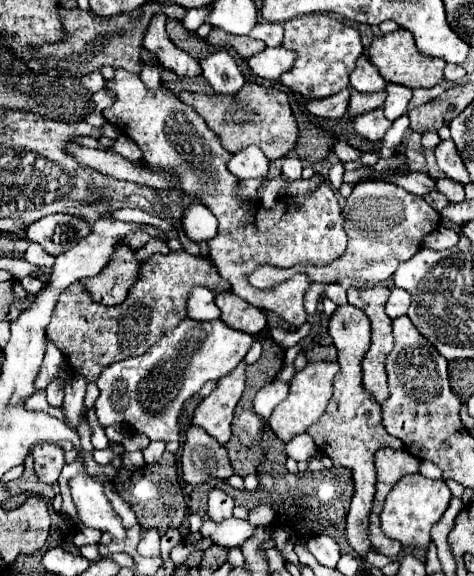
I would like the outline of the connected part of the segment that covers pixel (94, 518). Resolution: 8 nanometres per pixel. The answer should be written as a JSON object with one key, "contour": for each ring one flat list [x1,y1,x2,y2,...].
{"contour":[[76,476,70,480,70,490,74,506,78,510,80,526,108,532,116,542,122,542,126,538,122,518,114,512,110,500,104,496,100,482,94,482,90,476]]}

